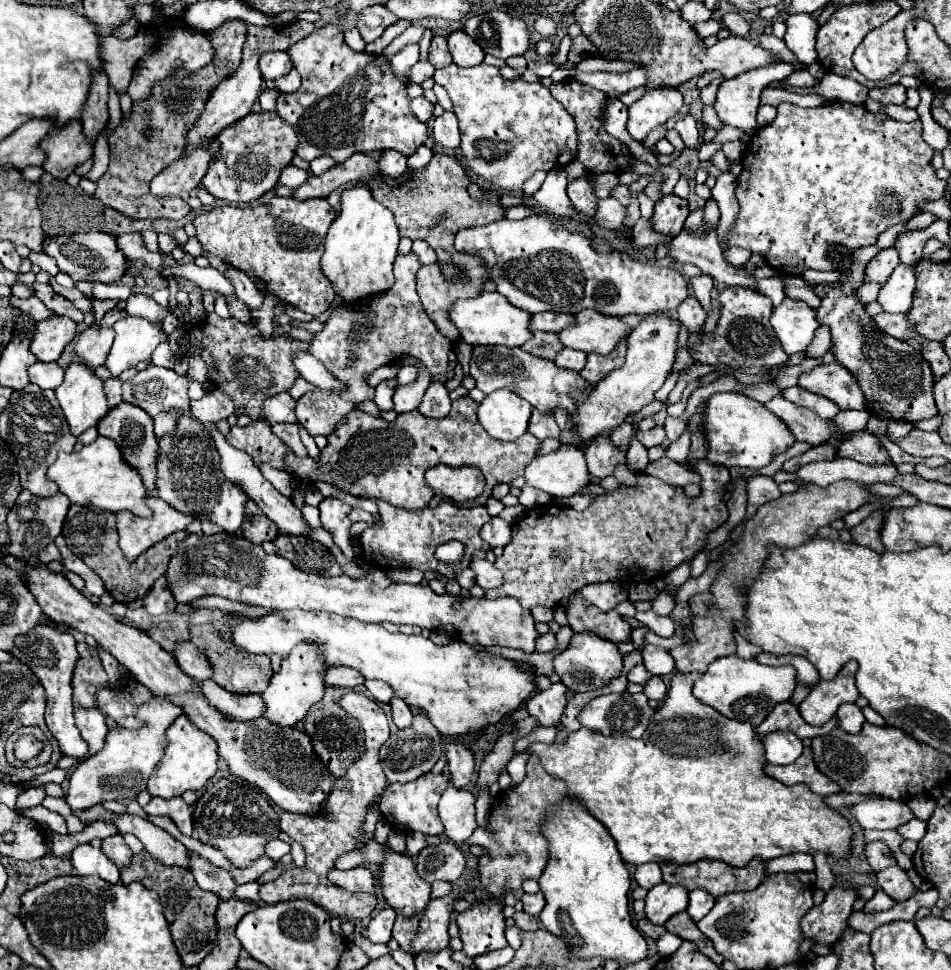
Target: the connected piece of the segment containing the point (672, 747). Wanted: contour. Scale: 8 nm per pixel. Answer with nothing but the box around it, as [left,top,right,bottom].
[528,672,852,866]

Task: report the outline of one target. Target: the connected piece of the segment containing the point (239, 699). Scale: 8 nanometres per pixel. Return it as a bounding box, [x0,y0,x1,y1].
[200,680,262,720]

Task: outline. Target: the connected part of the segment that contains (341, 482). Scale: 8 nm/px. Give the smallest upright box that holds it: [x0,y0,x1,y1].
[284,396,542,510]

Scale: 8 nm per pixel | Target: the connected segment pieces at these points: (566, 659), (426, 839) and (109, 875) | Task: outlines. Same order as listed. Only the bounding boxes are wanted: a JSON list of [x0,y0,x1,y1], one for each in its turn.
[[554,632,622,692],[404,832,436,858],[72,844,120,884]]

